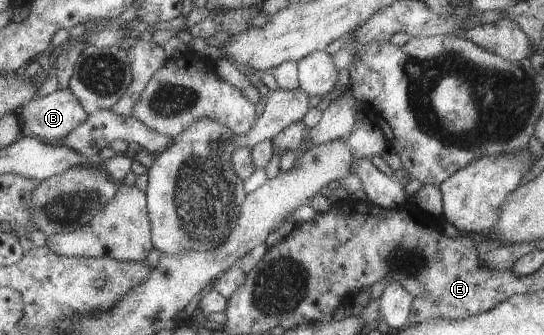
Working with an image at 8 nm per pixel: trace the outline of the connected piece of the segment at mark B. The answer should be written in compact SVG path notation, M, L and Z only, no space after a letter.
M68 87L51 91L50 94L42 98L34 98L20 111L20 118L26 134L36 136L49 143L59 143L66 136L69 136L69 133L85 124L85 121L88 121L88 114Z

